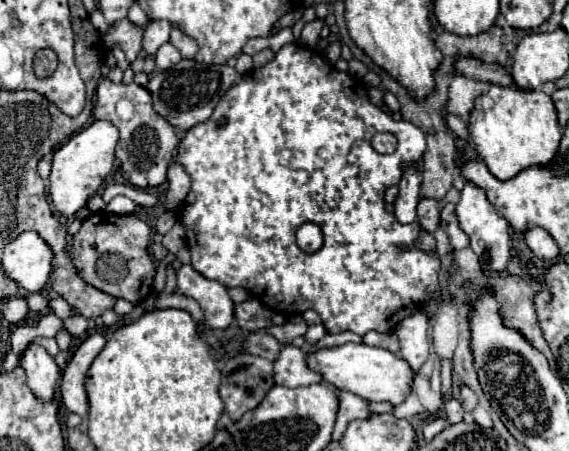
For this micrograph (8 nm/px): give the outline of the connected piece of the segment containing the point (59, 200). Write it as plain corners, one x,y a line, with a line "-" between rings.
96,119
86,129
76,133
74,137
64,143
52,159
52,173
50,173
50,197
58,213
70,217
78,209
86,207
86,201
98,193
104,179
110,175
114,165
114,149
118,143
118,129
110,121

